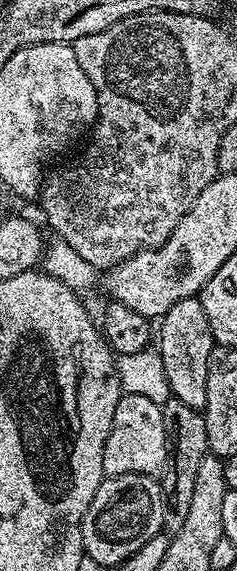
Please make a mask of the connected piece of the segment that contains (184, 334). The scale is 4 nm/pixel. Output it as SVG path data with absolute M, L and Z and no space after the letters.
M199 298L183 299L178 301L178 305L170 305L170 309L158 323L158 352L162 368L165 369L171 398L197 409L204 408L206 373L213 346L210 321L206 317L206 309L202 309Z

